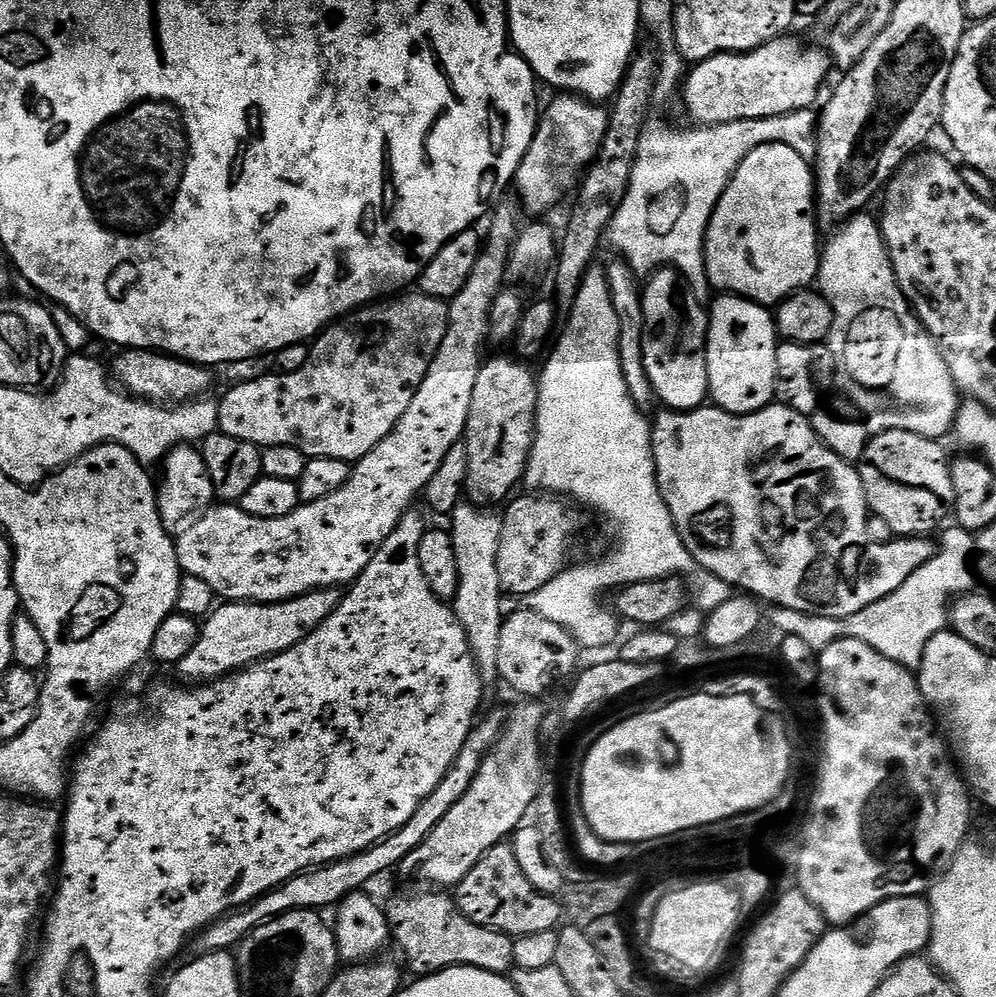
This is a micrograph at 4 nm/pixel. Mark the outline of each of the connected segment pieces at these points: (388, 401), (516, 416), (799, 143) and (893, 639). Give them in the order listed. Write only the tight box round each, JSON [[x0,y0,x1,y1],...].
[[218,294,448,462],[462,356,538,506],[606,108,818,302],[766,526,976,669]]

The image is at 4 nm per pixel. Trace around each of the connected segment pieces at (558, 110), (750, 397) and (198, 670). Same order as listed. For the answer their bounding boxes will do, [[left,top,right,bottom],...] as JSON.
[[514,94,607,218],[708,294,778,416],[178,588,341,682]]

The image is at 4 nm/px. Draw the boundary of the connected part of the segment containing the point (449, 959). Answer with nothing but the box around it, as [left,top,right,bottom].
[386,890,513,977]

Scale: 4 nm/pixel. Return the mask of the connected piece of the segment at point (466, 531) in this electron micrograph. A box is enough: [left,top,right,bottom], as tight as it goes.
[450,502,504,674]

